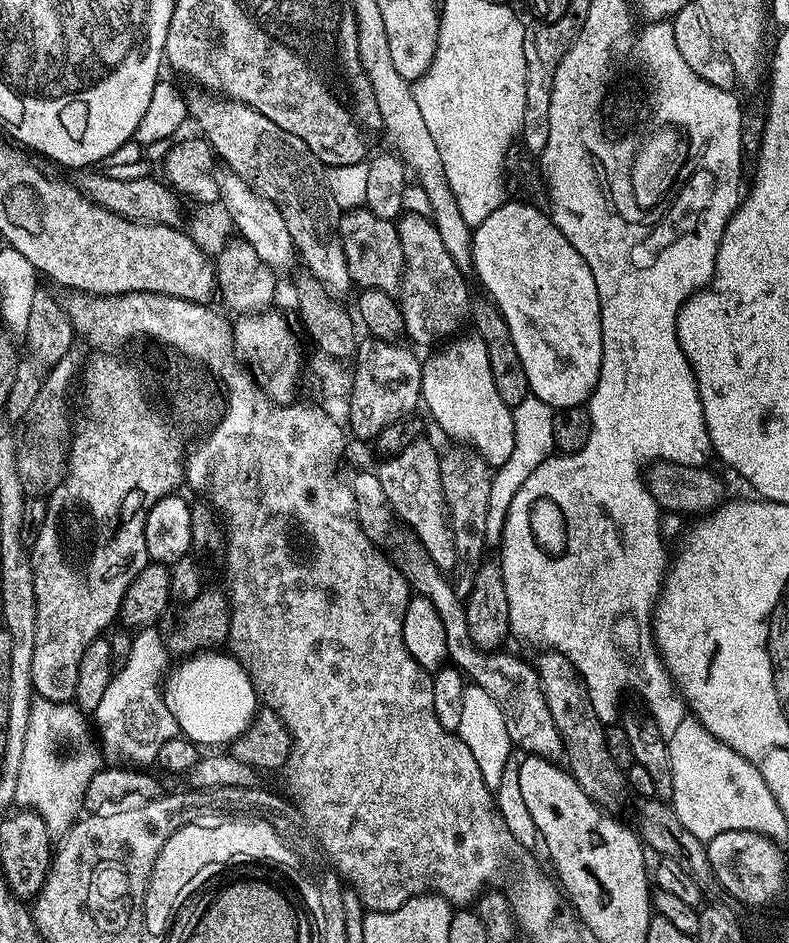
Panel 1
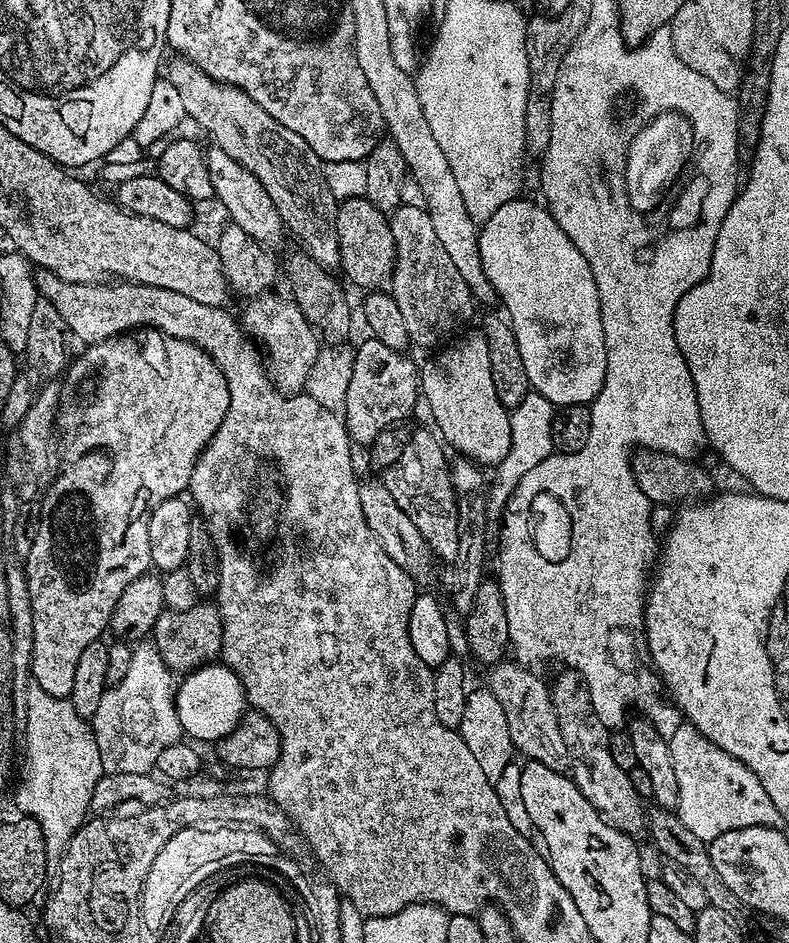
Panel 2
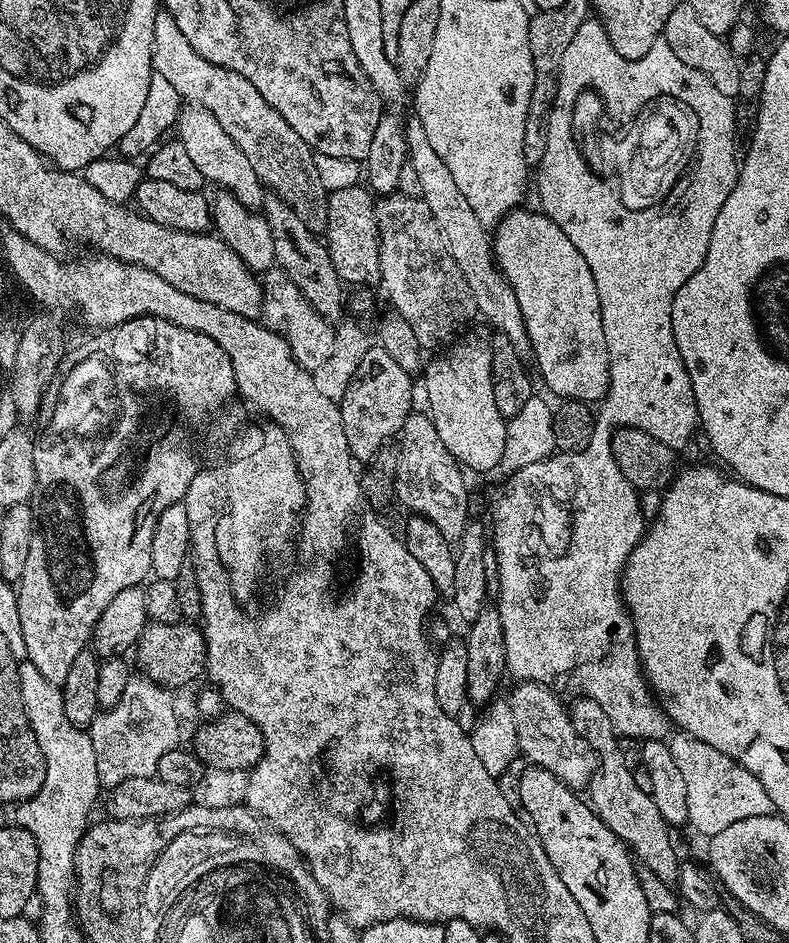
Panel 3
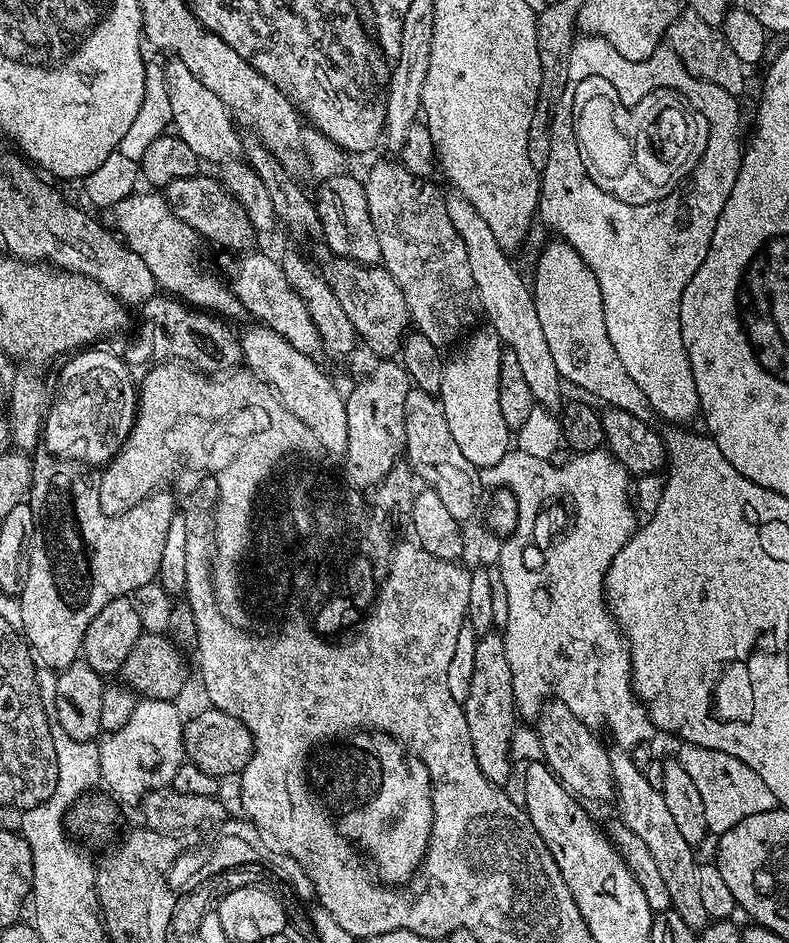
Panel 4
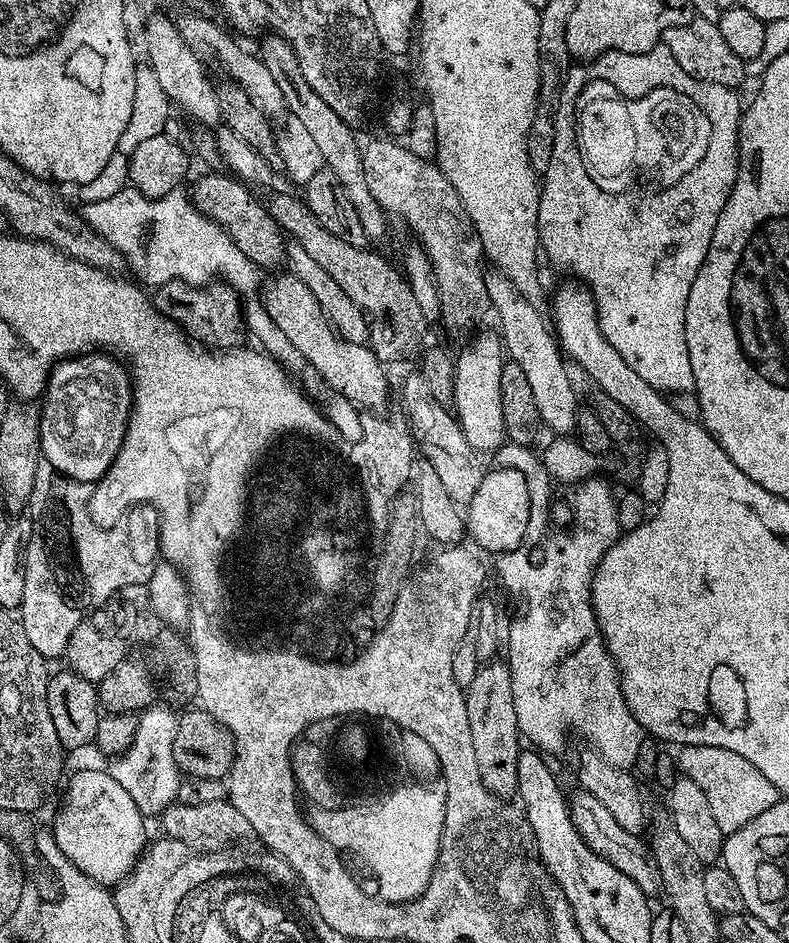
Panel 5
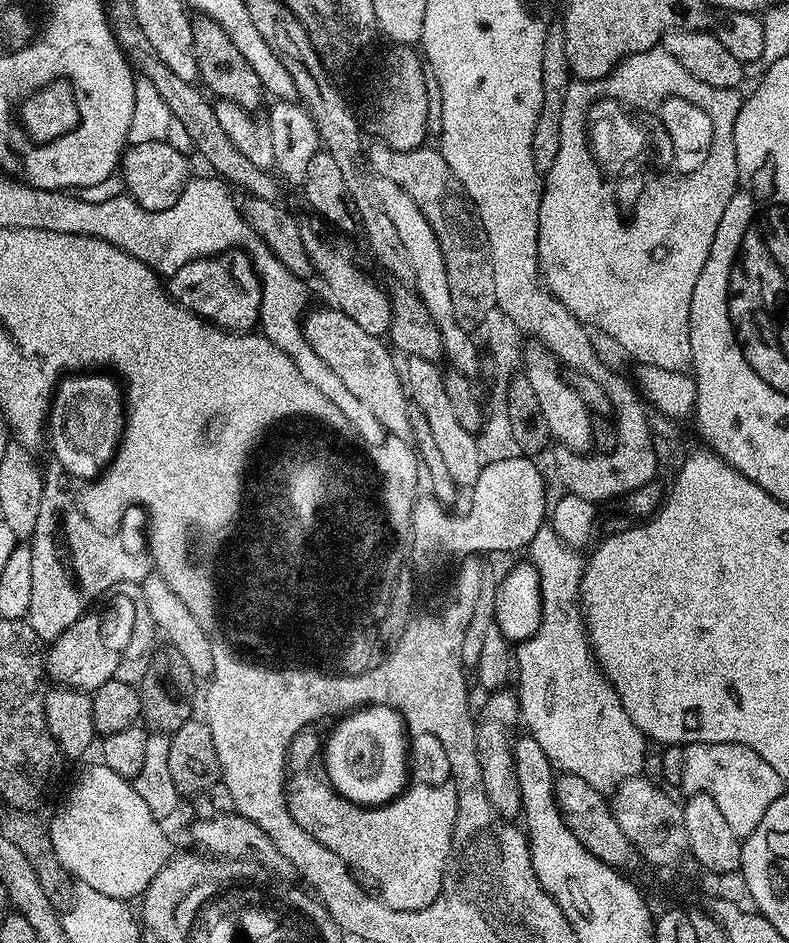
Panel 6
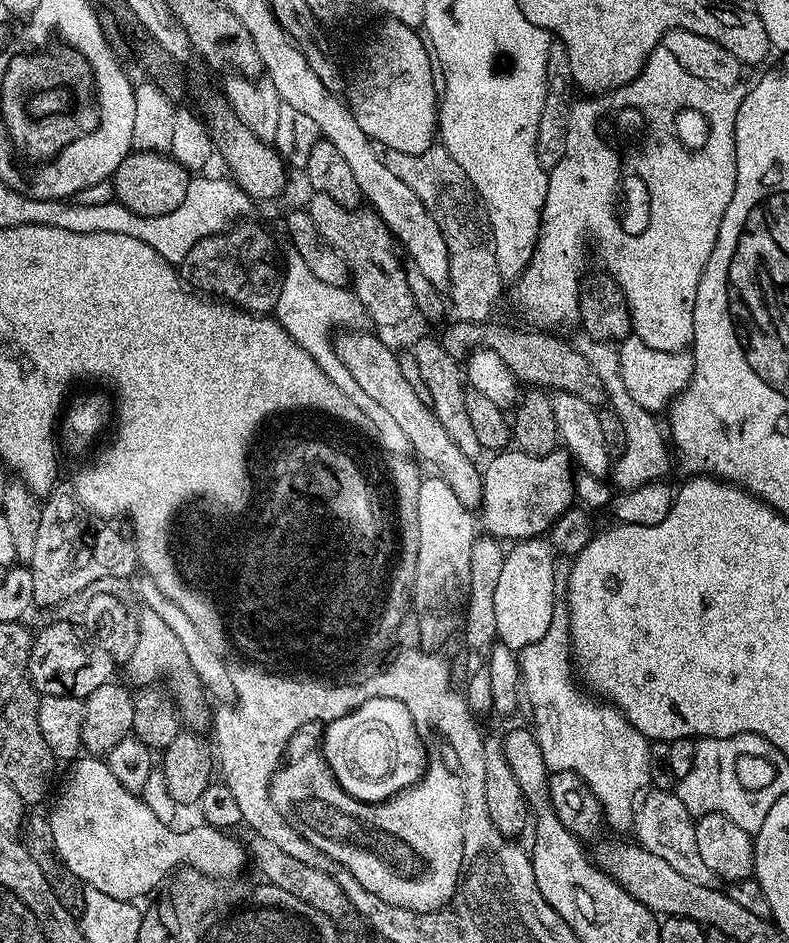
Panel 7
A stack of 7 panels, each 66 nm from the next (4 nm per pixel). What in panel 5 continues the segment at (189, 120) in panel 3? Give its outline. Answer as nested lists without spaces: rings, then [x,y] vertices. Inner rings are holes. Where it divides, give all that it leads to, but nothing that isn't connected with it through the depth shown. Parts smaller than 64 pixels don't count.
[[[152,20],[148,24],[148,60],[147,63],[154,70],[162,90],[166,90],[169,101],[176,104],[200,126],[221,123],[220,98],[217,85],[212,85],[208,72],[199,55],[192,51],[192,45],[182,38],[177,23],[173,20]]]

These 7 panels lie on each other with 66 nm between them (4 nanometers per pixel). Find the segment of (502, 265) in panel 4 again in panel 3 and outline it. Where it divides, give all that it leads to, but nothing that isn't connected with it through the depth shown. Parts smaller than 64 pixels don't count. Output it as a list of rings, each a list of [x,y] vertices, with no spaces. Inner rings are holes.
[[[418,116],[405,121],[404,133],[407,138],[409,165],[412,165],[420,186],[421,199],[430,207],[435,222],[447,242],[448,252],[458,263],[462,276],[466,278],[466,284],[470,287],[471,296],[474,298],[477,313],[489,321],[486,321],[499,335],[509,339],[513,343],[518,356],[526,359],[531,357],[532,344],[526,330],[525,319],[522,318],[521,306],[513,286],[501,273],[493,254],[492,236],[487,225],[482,223],[477,214],[470,207],[470,202],[463,197],[458,182],[446,162],[438,157],[434,151],[425,121]]]

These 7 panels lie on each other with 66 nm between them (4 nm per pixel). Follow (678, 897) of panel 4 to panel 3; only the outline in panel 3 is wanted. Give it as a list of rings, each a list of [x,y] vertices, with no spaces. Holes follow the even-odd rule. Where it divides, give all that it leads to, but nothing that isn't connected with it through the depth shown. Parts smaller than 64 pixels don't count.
[[[580,698],[576,705],[571,705],[570,713],[574,730],[599,757],[599,767],[586,789],[592,807],[596,809],[605,826],[614,830],[614,834],[635,853],[645,869],[653,871],[662,882],[675,885],[680,879],[682,857],[676,853],[676,844],[672,841],[673,829],[662,818],[658,806],[654,806],[652,793],[641,781],[639,784],[635,774],[628,769],[628,760],[620,749],[621,741],[610,718],[606,718],[606,710],[602,710],[598,702]]]

